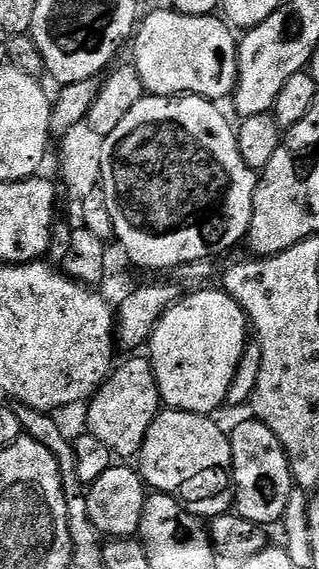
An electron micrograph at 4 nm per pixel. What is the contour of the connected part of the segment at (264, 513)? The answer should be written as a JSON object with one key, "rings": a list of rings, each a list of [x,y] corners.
{"rings":[[[249,420],[242,422],[233,431],[229,431],[230,447],[232,448],[232,506],[236,513],[244,520],[254,521],[258,526],[272,527],[273,522],[281,523],[285,516],[289,497],[296,489],[292,480],[292,472],[288,464],[288,456],[272,428],[268,428],[265,422]]]}

